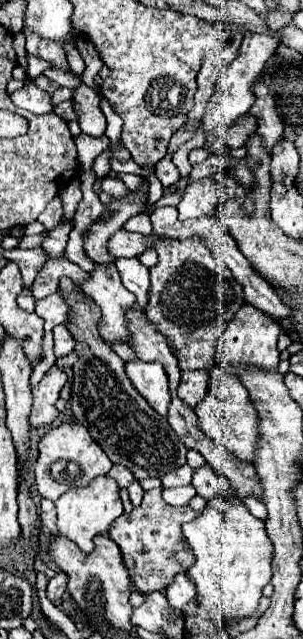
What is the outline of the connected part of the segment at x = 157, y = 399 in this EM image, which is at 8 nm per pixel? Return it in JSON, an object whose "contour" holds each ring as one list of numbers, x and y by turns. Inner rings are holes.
{"contour":[[133,359,125,363,125,373,129,377,129,381,133,383,133,387,137,389,137,393,141,393,145,397,145,401,159,413,159,415,167,415,167,407,169,407,169,389,167,389,167,375,161,363,153,361,141,361,141,359]]}

